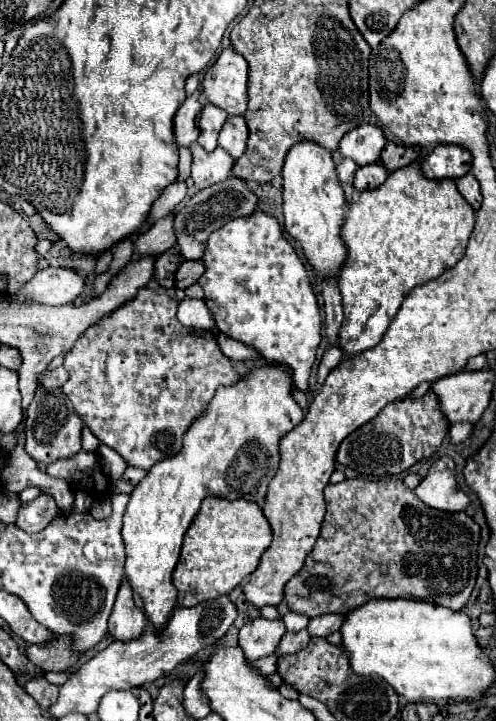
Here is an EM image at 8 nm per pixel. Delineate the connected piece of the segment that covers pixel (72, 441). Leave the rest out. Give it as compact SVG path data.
M37 387L35 399L29 405L25 419L25 449L37 463L51 463L57 459L73 457L81 451L81 429L83 419L73 411L73 405L63 395L61 389L45 389Z

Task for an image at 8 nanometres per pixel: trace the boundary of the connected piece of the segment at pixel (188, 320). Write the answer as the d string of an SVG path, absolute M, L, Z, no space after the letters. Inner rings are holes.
M185 297L179 303L179 311L177 311L177 319L181 321L181 325L185 327L195 327L195 329L213 329L213 317L209 307L205 305L203 299L189 299Z

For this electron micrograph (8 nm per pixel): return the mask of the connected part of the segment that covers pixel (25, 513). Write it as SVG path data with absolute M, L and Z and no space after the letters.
M41 495L35 501L21 505L15 525L21 527L21 531L25 533L37 533L37 531L43 531L59 515L61 515L61 509L55 505L55 501L47 495Z

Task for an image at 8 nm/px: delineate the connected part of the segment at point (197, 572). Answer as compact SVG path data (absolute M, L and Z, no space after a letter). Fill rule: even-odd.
M205 497L197 517L185 533L181 557L173 571L173 583L179 591L177 605L193 607L201 601L227 595L257 569L257 563L269 545L271 527L257 503Z

